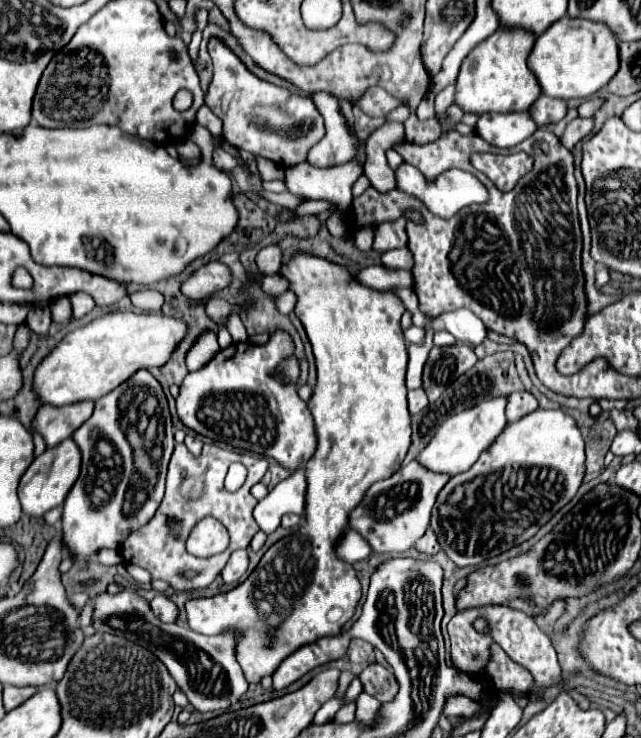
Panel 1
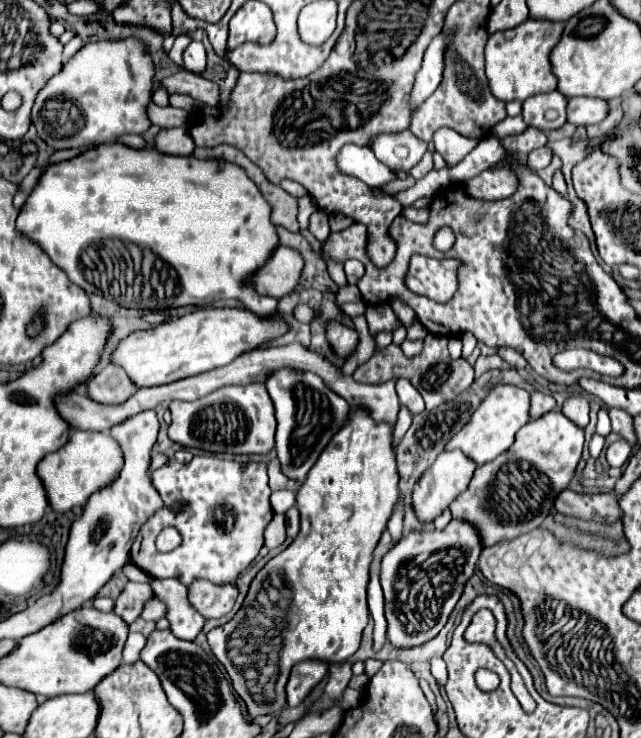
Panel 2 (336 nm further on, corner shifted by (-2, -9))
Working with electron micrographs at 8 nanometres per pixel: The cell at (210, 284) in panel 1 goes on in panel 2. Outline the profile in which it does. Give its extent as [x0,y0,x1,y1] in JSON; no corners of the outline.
[248,245,304,299]

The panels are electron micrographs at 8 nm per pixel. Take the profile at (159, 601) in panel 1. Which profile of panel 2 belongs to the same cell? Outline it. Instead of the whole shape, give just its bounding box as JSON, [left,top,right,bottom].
[150,579,206,641]

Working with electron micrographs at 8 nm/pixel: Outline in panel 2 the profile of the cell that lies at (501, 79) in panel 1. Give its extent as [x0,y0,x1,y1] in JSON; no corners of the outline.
[486,21,564,101]

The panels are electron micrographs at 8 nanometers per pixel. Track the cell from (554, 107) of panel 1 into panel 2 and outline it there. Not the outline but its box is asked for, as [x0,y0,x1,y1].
[568,97,608,125]

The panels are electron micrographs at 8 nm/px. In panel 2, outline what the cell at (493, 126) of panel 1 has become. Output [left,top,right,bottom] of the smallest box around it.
[522,91,566,131]

